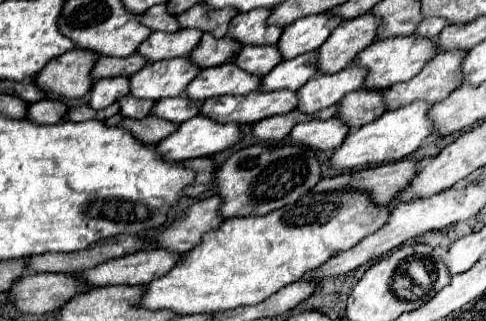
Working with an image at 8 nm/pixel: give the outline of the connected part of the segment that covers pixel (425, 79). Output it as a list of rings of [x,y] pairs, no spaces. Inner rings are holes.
[[[448,50],[448,54],[436,54],[412,80],[394,84],[382,90],[386,110],[396,110],[416,100],[424,100],[428,104],[436,104],[444,100],[452,90],[456,90],[456,70],[460,70],[460,58],[466,52],[456,54]]]

